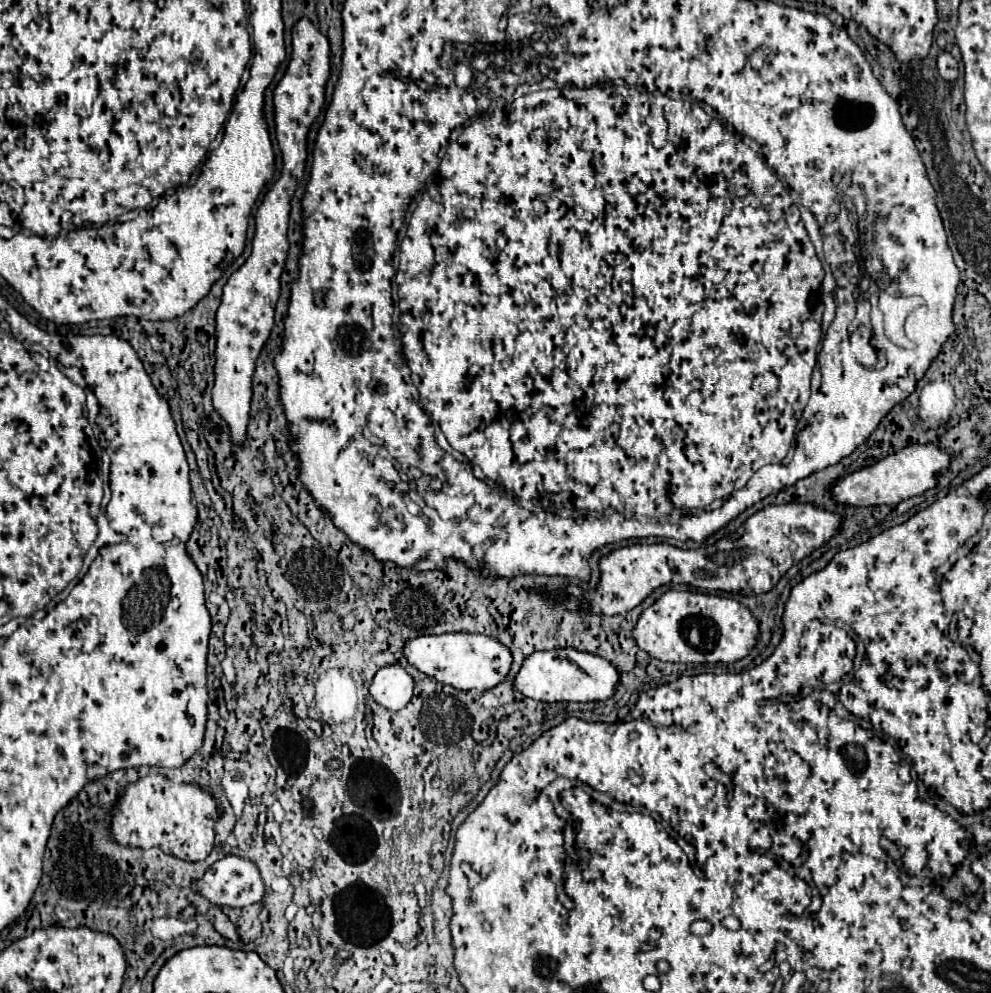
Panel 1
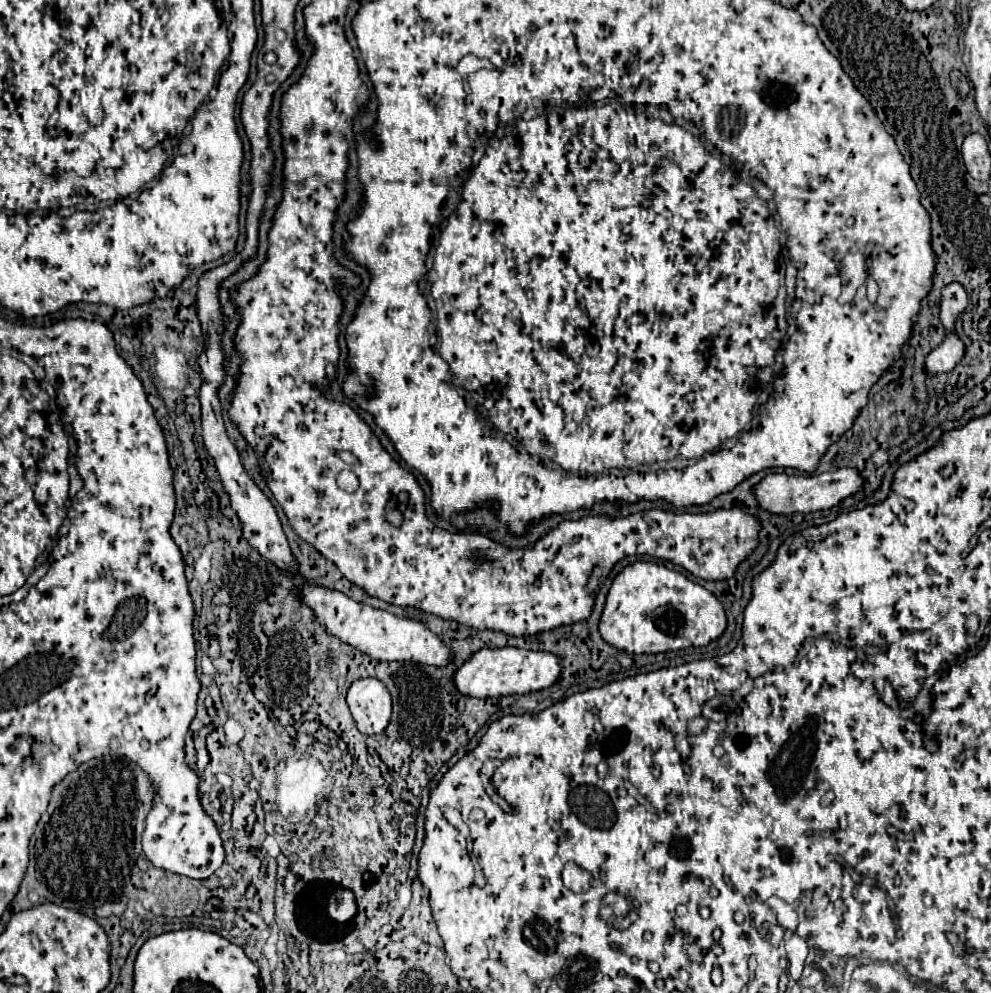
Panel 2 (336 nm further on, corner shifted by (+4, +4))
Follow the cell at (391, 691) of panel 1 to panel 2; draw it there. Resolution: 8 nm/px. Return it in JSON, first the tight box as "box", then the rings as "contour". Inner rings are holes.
{"box":[347,678,391,734],"contour":[[[361,678],[353,682],[347,704],[363,734],[379,734],[391,720],[391,694],[381,680]]]}

